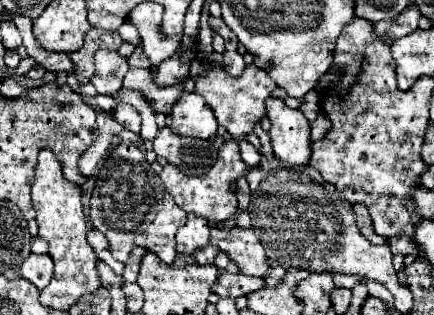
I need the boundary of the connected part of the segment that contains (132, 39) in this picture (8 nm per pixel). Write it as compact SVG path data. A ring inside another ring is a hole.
M126 21L120 29L118 29L118 33L120 33L120 37L122 37L122 41L124 43L130 43L134 49L138 49L140 45L142 45L142 41L140 41L140 35L138 35L138 29L130 23L130 21Z

